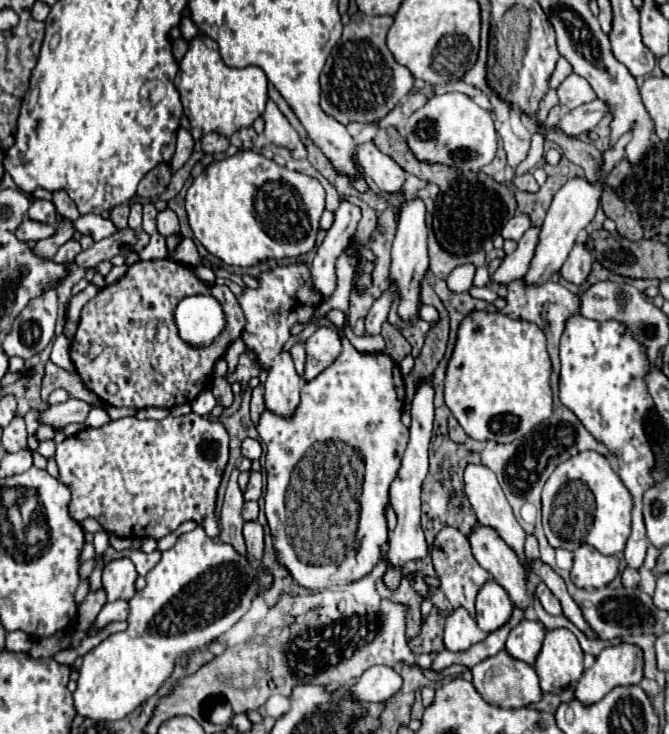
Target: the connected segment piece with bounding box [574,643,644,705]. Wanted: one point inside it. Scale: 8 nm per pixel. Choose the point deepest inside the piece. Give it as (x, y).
(621, 666)

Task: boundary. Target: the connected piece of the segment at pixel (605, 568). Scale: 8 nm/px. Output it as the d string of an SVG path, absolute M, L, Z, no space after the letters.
M582 545L574 551L574 567L570 571L570 579L576 587L606 587L618 575L616 557L606 557L590 545Z

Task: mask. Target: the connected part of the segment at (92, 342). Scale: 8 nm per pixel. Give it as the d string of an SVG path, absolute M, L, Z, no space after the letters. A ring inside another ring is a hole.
M170 257L166 259L154 259L154 261L138 261L134 265L128 267L126 275L116 281L114 285L108 285L104 289L98 291L98 295L94 299L90 299L84 307L82 307L82 317L78 323L78 331L76 337L72 341L72 349L70 349L70 357L74 361L74 367L78 371L78 375L82 377L84 385L94 391L104 403L112 405L112 407L132 407L132 409L146 409L146 407L166 407L172 409L176 405L182 403L192 403L204 389L210 387L212 381L212 373L214 373L214 365L220 359L222 353L226 353L228 345L238 339L244 331L244 311L240 309L240 303L236 299L236 295L226 285L204 285L194 269L190 265L184 265L180 261L174 261ZM186 295L212 295L220 301L226 315L228 315L228 327L226 331L210 345L200 349L190 349L176 333L176 325L174 325L174 307L176 303L186 297ZM154 319L162 319L168 325L168 341L166 343L154 343L150 339L146 339L146 323L154 321ZM108 381L114 381L118 385L118 393L116 395L108 395L106 393L106 385Z

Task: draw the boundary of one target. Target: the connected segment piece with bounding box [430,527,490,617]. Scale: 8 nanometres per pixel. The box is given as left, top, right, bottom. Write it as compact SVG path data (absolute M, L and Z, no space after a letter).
M444 527L444 529L438 533L430 555L432 555L432 561L434 561L434 569L436 569L438 577L440 577L440 589L442 589L444 595L448 597L452 609L464 607L464 609L468 609L470 617L476 617L474 601L476 601L476 595L478 595L478 591L482 589L482 585L490 579L490 573L488 573L486 569L482 569L482 567L478 565L478 561L474 559L468 537L462 535L462 533L460 533L458 529L454 529L454 527Z

